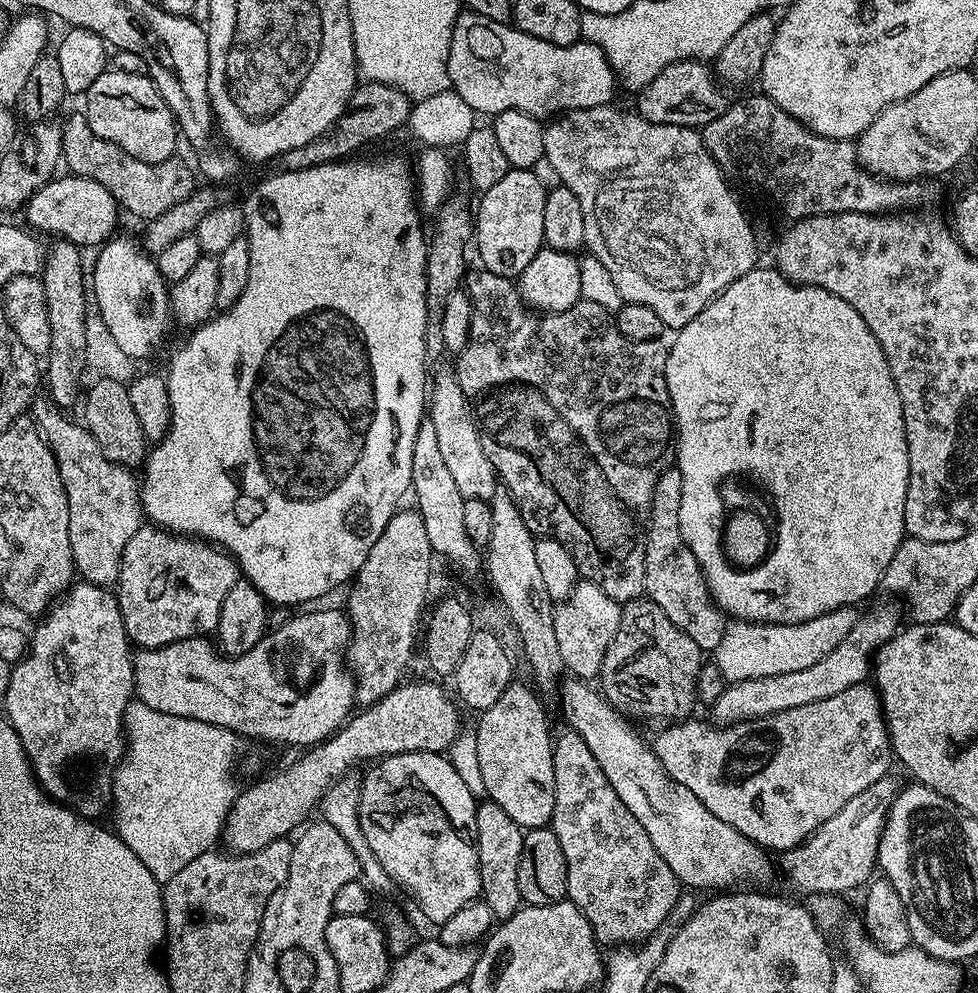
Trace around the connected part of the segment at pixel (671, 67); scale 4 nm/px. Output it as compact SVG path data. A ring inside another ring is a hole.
M680 60L677 64L668 64L645 88L639 89L635 111L643 120L662 126L682 126L683 128L703 129L711 122L713 113L704 112L704 107L715 98L712 89L714 76L707 63L699 60Z

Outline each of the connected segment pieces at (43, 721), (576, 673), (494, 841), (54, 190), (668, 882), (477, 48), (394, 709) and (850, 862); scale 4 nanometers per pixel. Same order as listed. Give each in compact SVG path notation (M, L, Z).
M83 582L73 583L66 595L43 617L42 622L30 636L30 655L21 660L12 669L11 686L8 688L7 702L4 705L6 719L12 725L12 729L18 734L18 738L24 747L24 754L28 758L29 765L40 782L40 787L47 795L57 802L63 802L78 810L79 815L88 818L100 808L100 799L105 799L105 784L112 776L114 769L122 759L122 722L123 714L129 701L133 699L134 689L132 687L132 657L128 633L124 629L124 619L120 613L120 601L108 588L99 588L93 584Z
M586 579L573 584L567 595L555 605L552 614L554 638L558 640L558 650L562 650L564 667L569 673L573 672L573 677L584 682L599 677L602 658L606 658L606 650L618 632L621 607L617 600Z
M484 798L476 805L476 849L482 902L490 906L497 921L508 920L522 907L518 890L518 862L522 858L525 829L502 810L493 800Z
M63 174L57 180L41 183L26 205L28 220L37 233L57 232L57 237L71 241L72 244L85 249L103 246L117 235L116 223L122 217L122 209L116 199L106 190L106 186L98 186L98 182L87 180L81 176Z
M566 730L555 739L552 749L554 758L554 810L552 811L552 833L562 845L562 854L566 854L566 874L568 875L567 899L590 922L592 933L601 945L636 946L657 935L664 924L664 919L676 911L676 904L682 895L680 880L666 866L662 854L654 850L650 834L642 830L642 822L634 818L614 792L614 786L606 778L598 758L587 746L583 738L573 730Z
M469 10L461 11L452 23L448 39L448 82L475 113L485 112L488 118L494 118L506 110L518 110L537 118L552 118L579 108L612 104L618 89L615 72L593 44L581 42L571 46L554 46L550 42L542 42L542 38L526 34L518 27L499 24Z
M406 682L397 685L379 702L361 711L362 714L353 715L343 726L344 734L338 738L338 742L328 748L332 752L338 750L340 756L366 754L371 761L384 759L385 756L396 756L398 753L443 753L450 742L457 739L456 723L460 720L459 714L456 713L457 705L449 700L440 693L438 685L430 682Z
M891 775L883 776L874 786L862 790L858 798L850 798L834 818L822 822L797 848L787 853L788 876L807 894L844 894L847 888L867 885L878 864L880 836L888 811L896 800L898 784Z

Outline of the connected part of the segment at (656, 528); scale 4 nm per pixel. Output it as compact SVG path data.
M672 470L672 472L664 472L661 474L661 476L659 473L658 479L655 481L654 487L650 493L650 507L646 512L646 527L642 532L642 539L644 542L644 596L647 597L647 599L653 600L653 602L667 614L667 617L670 618L670 620L674 622L676 626L682 629L684 633L688 635L698 647L700 647L701 650L715 650L718 646L718 642L722 642L722 638L724 637L726 616L725 613L723 613L721 609L713 602L709 594L708 583L705 582L704 572L698 566L697 559L694 558L693 552L689 550L689 547L685 544L685 539L681 536L680 517L678 513L680 510L680 487L682 486L683 481L684 478L680 475L679 471Z

